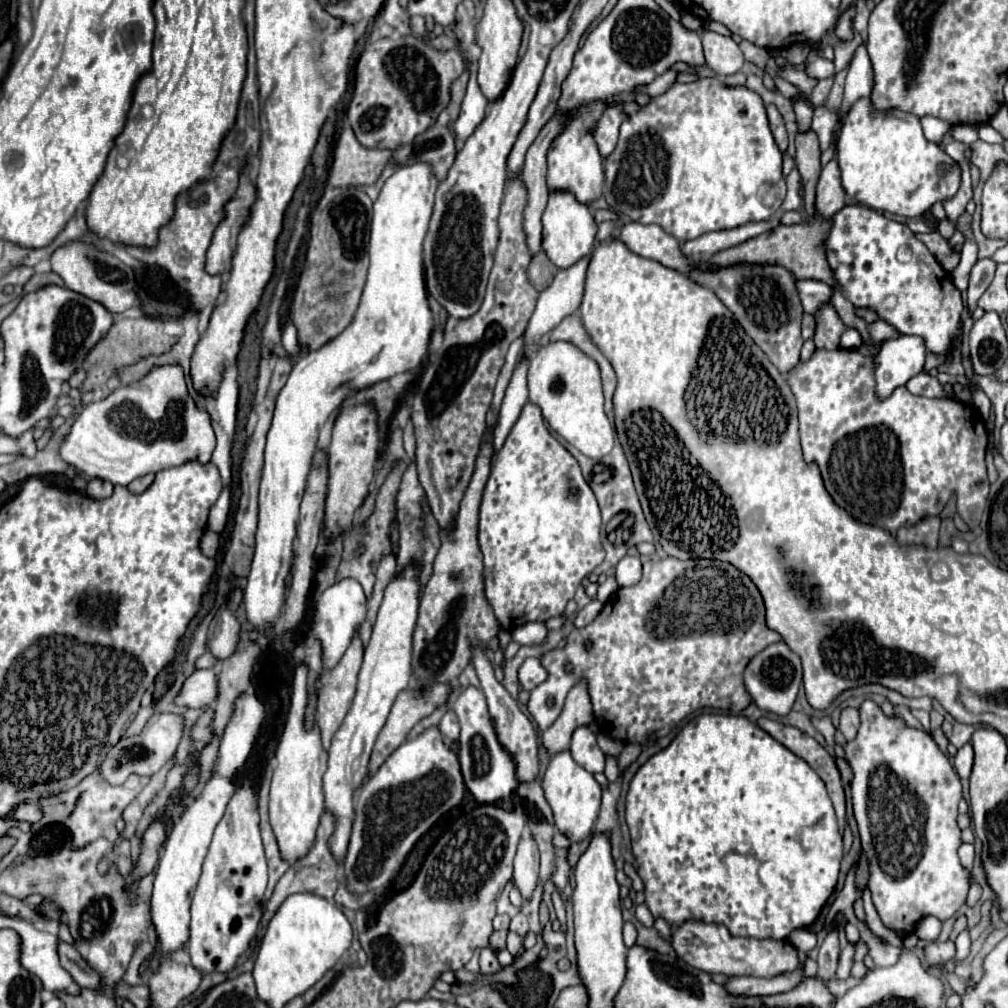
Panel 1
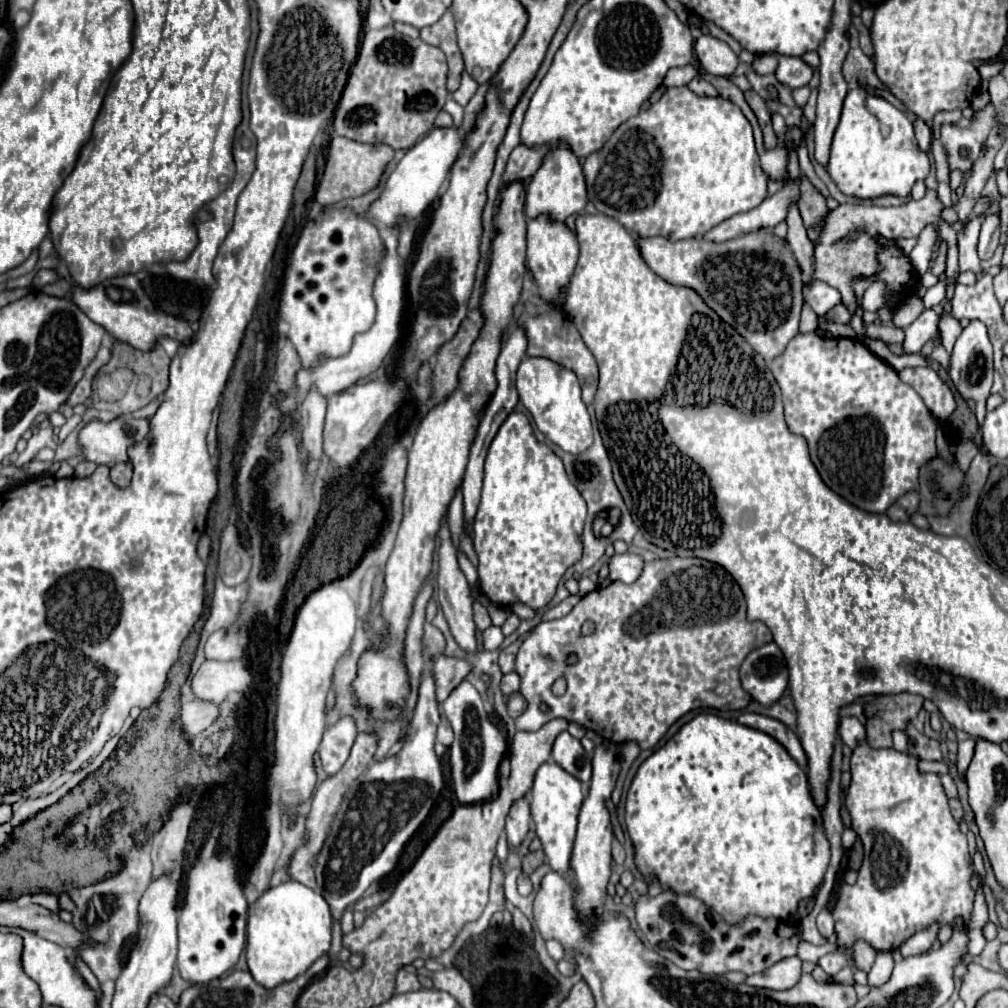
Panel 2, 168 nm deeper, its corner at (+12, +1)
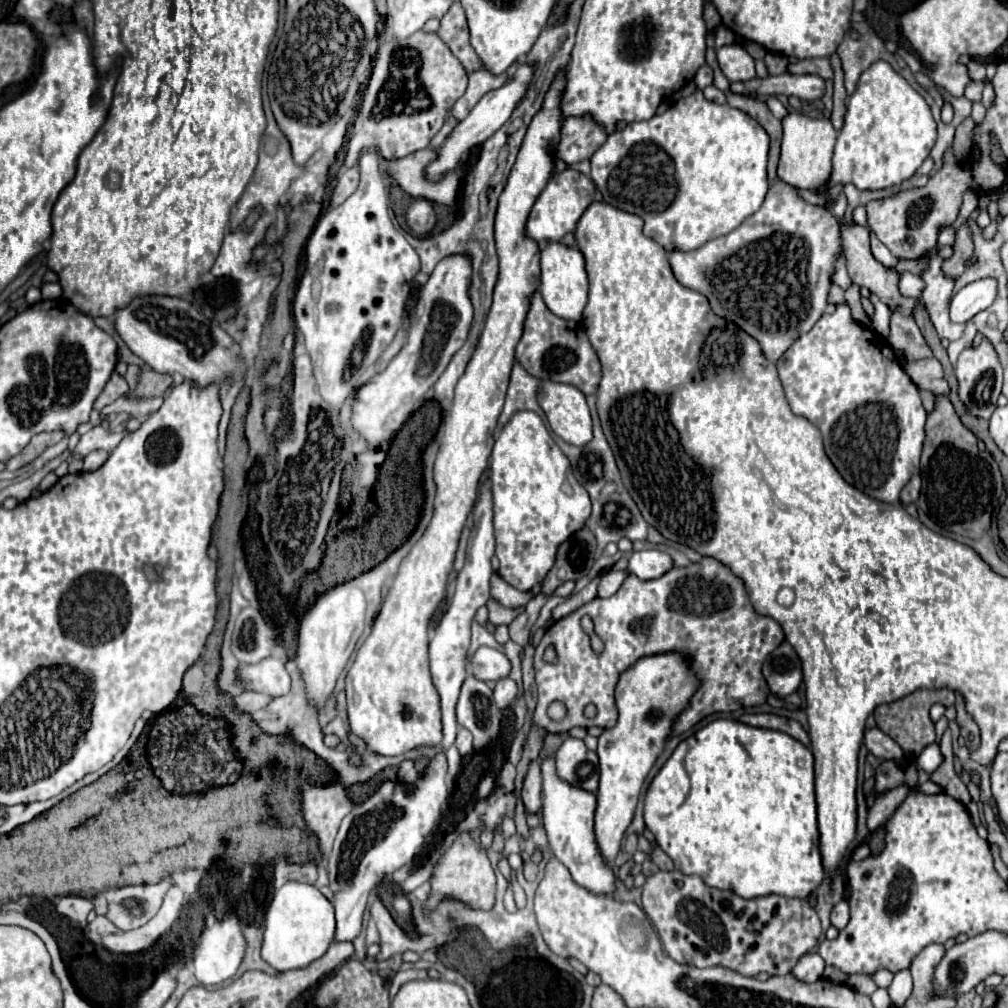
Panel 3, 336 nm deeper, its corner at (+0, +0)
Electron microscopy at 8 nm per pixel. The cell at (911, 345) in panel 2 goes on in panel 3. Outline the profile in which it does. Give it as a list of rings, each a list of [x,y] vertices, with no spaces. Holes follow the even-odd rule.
[[[992,277],[968,283],[958,293],[954,293],[950,305],[950,319],[954,323],[966,323],[976,313],[988,309],[994,299],[996,299],[996,281],[992,281]]]

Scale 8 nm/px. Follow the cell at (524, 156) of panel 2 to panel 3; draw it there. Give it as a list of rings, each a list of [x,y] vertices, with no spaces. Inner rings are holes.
[[[566,117],[556,147],[556,157],[568,165],[590,159],[606,139],[606,129],[602,125],[596,125],[592,117]]]

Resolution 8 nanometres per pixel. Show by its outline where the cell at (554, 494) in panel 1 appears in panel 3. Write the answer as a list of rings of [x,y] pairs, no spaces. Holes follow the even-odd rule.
[[[516,411],[496,437],[490,455],[490,481],[494,499],[494,533],[496,557],[500,559],[500,577],[518,591],[530,591],[546,577],[556,559],[556,549],[574,531],[582,529],[590,517],[590,497],[586,489],[574,479],[568,459],[550,437],[544,421],[534,411]]]

